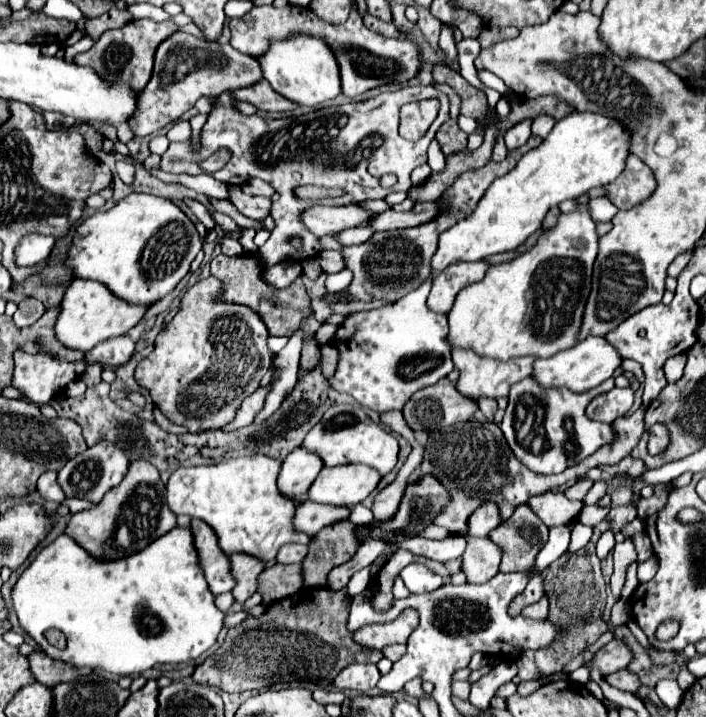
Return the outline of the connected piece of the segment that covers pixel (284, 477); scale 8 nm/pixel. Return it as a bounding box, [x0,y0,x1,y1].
[277,447,323,499]

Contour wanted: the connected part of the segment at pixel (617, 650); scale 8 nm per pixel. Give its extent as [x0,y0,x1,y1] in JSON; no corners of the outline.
[585,641,631,675]

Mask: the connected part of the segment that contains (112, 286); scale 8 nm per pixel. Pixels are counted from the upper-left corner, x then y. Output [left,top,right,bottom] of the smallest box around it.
[63,193,201,307]

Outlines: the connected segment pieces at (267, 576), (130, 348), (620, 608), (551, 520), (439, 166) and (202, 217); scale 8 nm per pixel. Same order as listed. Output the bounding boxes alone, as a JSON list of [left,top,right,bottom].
[[257,563,301,605],[83,335,135,367],[609,600,630,626],[529,491,583,527],[428,138,445,172],[183,199,216,230]]

